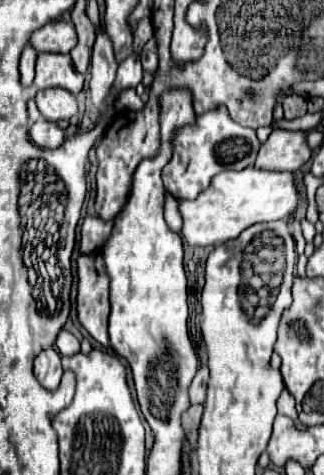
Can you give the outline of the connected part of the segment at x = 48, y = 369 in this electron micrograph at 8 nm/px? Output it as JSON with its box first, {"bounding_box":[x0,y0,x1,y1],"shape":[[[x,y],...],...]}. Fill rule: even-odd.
{"bounding_box":[34,348,62,390],"shape":[[[54,348],[40,352],[34,360],[34,376],[46,390],[56,390],[62,378],[60,354]]]}

